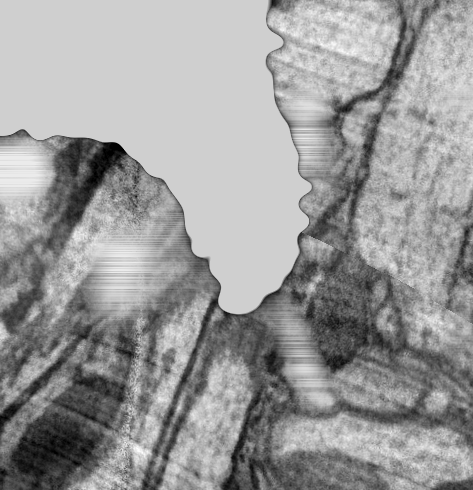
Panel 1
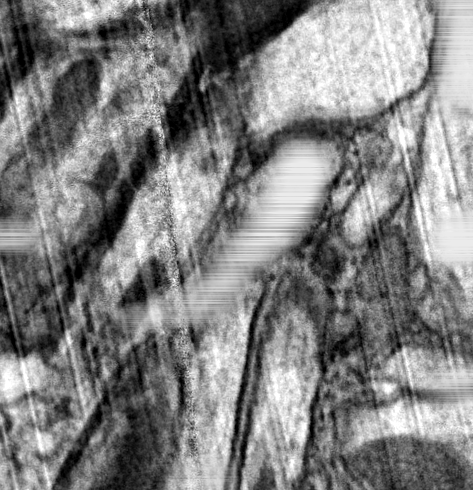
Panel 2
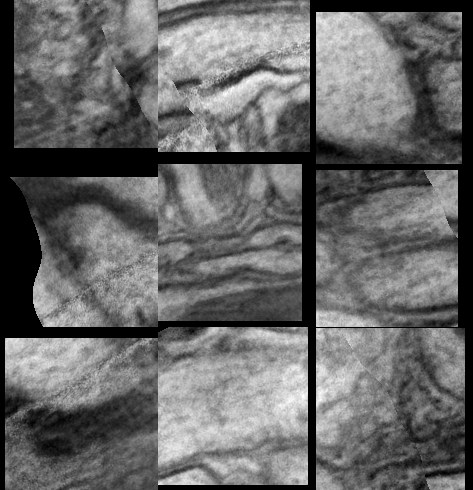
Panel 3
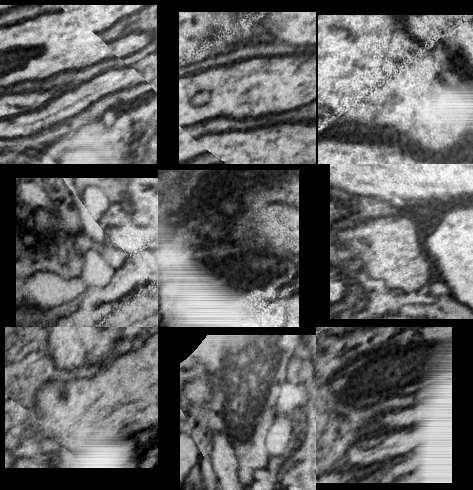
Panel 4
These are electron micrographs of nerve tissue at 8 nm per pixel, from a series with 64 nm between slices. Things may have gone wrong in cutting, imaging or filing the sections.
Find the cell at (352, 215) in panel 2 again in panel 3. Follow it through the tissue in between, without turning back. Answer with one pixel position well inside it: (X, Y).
(302, 470)

